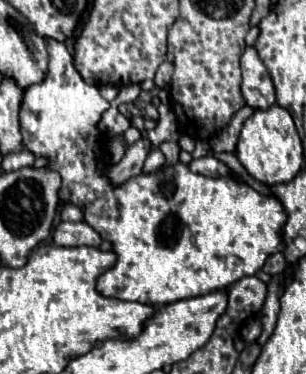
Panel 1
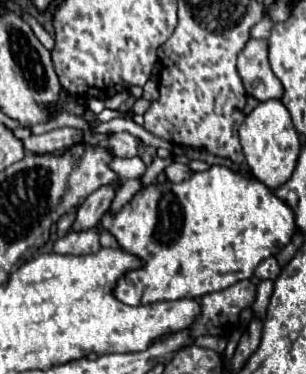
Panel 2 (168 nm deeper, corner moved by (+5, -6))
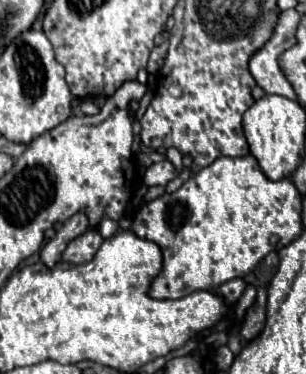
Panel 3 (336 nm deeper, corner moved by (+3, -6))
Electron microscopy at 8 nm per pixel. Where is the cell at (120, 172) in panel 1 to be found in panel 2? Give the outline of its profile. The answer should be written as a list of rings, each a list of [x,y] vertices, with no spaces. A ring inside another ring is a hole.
[[[109,184],[109,186],[95,190],[93,194],[89,194],[87,200],[77,208],[75,222],[73,222],[71,230],[77,232],[77,230],[95,228],[97,222],[103,218],[103,214],[109,210],[115,192],[117,192],[117,184]]]

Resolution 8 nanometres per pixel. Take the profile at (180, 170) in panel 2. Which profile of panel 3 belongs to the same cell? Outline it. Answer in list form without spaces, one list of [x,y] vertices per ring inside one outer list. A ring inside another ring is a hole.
[[[161,160],[161,162],[157,162],[157,164],[151,164],[149,168],[147,168],[147,172],[145,172],[145,184],[147,186],[165,186],[169,180],[173,180],[173,178],[177,178],[177,170],[175,170],[175,166],[169,162],[169,160]]]

